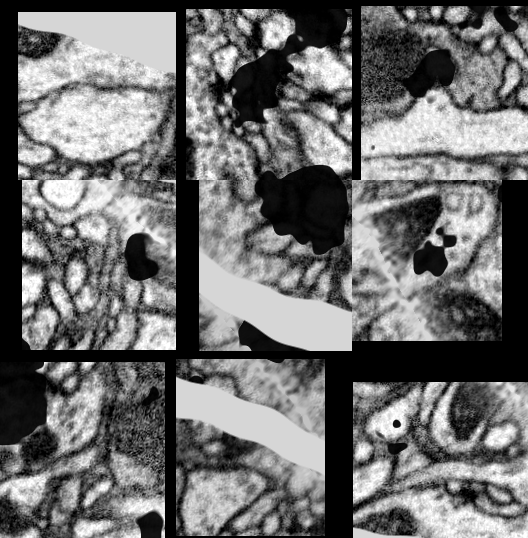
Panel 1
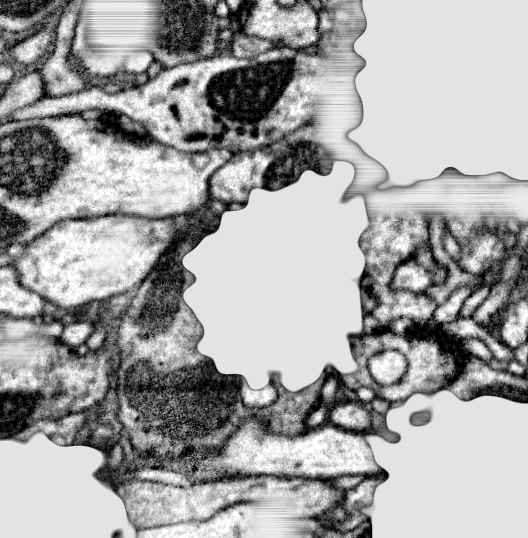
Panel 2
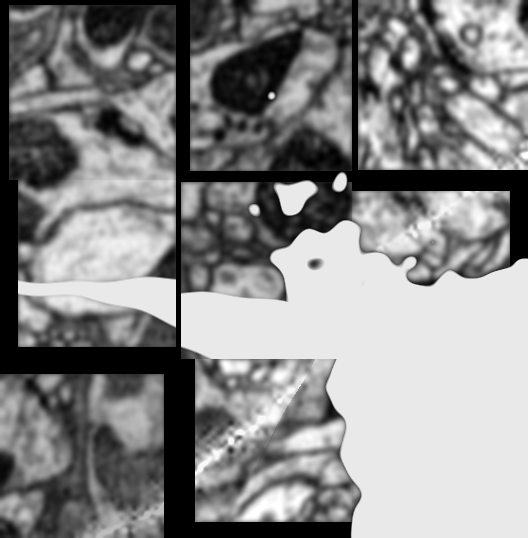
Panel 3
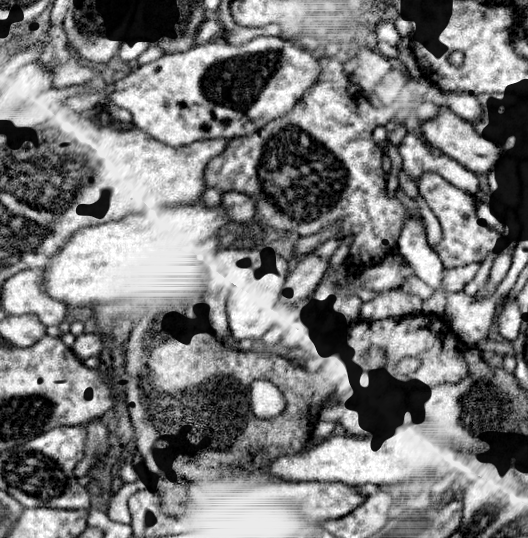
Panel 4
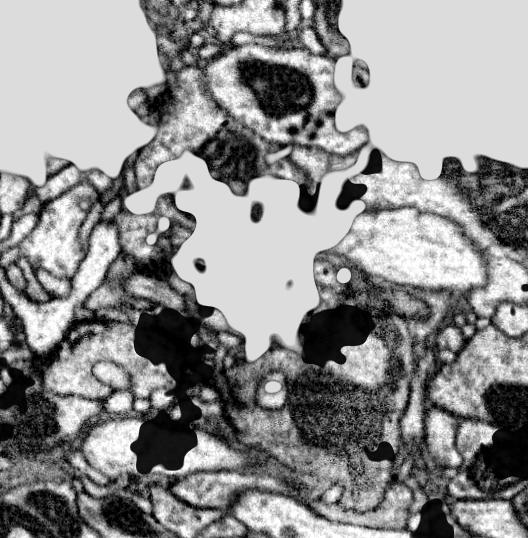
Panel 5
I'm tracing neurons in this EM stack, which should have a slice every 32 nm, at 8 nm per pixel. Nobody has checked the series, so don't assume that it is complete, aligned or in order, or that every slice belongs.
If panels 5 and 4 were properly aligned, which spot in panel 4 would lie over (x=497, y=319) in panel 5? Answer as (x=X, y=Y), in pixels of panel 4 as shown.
(x=41, y=328)

